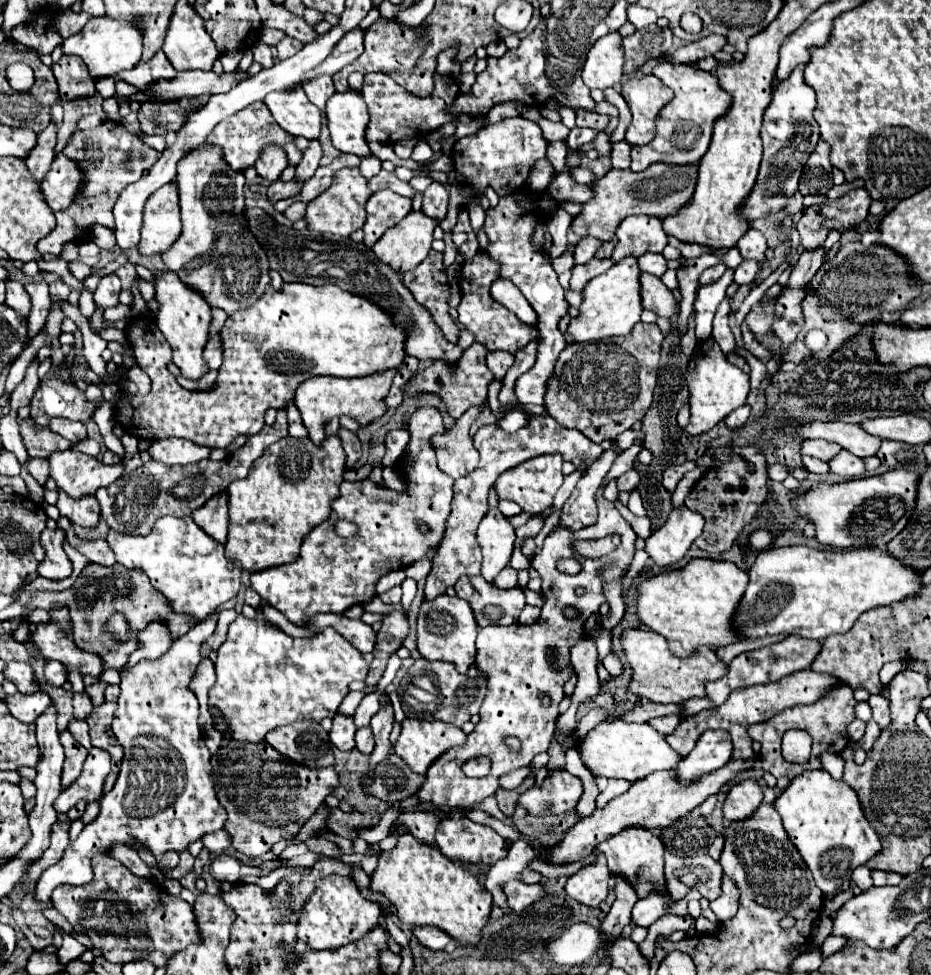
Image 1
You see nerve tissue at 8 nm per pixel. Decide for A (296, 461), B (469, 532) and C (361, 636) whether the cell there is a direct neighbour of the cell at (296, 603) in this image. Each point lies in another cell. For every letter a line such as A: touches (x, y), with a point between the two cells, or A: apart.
A: touches (306, 535)
B: touches (450, 511)
C: touches (322, 614)

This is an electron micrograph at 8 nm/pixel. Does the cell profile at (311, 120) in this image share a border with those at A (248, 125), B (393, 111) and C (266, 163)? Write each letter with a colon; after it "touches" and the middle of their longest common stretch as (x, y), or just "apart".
A: touches (276, 121)
B: apart
C: apart

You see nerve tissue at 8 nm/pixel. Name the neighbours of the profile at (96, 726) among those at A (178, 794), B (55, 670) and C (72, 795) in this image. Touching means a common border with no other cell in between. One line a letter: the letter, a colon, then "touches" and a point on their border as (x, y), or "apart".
A: touches (119, 742)
B: apart
C: touches (108, 757)

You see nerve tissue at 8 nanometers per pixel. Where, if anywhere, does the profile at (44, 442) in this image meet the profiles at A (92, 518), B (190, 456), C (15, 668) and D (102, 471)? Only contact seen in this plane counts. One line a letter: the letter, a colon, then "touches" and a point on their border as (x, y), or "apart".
A: apart
B: apart
C: apart
D: touches (59, 452)

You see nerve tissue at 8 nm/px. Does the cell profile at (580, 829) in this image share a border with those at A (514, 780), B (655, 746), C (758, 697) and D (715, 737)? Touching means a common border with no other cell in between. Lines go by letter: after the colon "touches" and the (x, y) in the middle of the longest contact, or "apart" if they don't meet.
A: apart
B: touches (652, 773)
C: touches (743, 758)
D: touches (699, 775)

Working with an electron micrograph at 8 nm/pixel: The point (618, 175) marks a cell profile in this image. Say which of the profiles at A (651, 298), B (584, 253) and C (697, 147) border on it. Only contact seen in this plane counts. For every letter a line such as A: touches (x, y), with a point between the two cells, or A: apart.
A: apart
B: touches (593, 236)
C: touches (663, 162)

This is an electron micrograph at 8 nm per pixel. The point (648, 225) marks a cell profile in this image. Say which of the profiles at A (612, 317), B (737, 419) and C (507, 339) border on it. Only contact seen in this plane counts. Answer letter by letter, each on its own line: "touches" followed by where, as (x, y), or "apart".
A: touches (626, 257)
B: apart
C: apart

